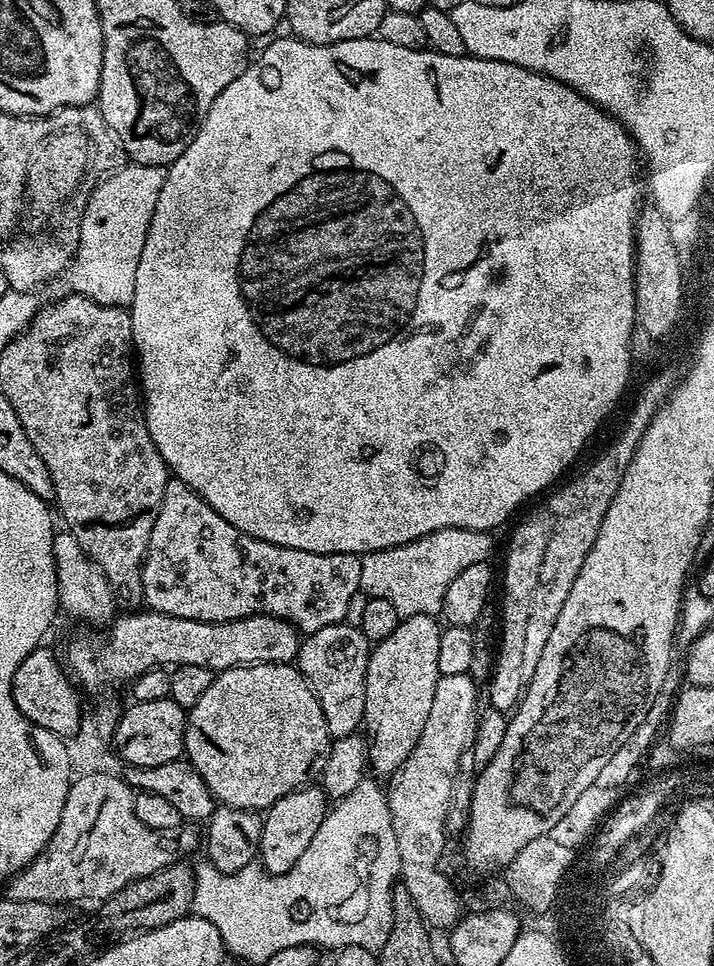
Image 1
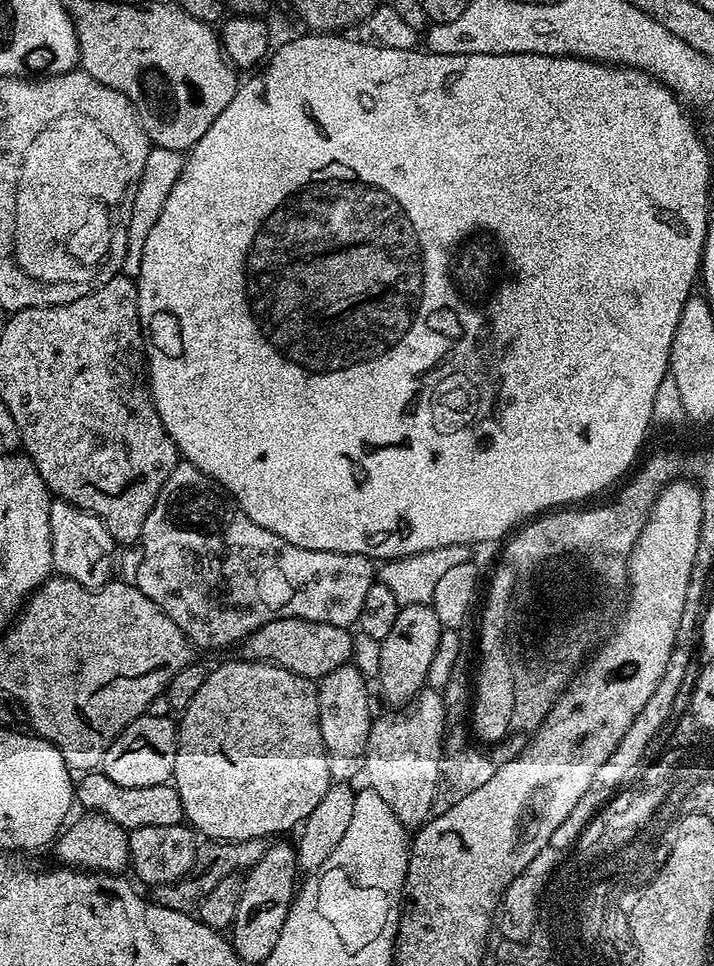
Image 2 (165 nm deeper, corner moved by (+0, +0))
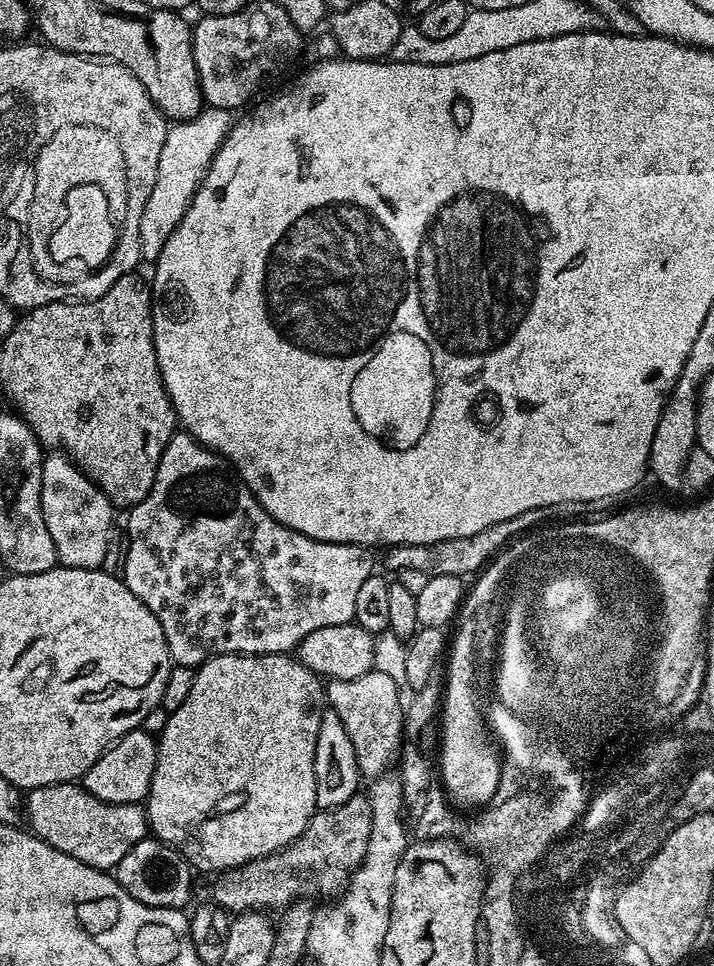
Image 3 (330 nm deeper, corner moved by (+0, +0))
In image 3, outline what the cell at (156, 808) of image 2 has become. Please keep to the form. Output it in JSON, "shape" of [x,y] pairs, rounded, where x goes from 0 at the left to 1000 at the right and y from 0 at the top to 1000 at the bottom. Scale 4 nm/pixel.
{"shape":[[[106,810],[46,816],[38,821],[31,836],[36,842],[36,849],[39,845],[38,856],[45,864],[76,876],[76,880],[98,884],[98,888],[109,888],[109,892],[120,892],[120,896],[147,901],[161,900],[162,894],[171,892],[176,880],[203,869],[210,861],[206,840],[196,832],[155,832],[143,826],[132,826],[132,822],[126,822]]]}

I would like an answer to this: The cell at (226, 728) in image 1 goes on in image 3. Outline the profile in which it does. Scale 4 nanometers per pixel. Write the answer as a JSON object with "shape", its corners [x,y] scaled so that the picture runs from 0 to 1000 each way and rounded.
{"shape":[[[377,677],[373,679],[296,679],[275,692],[272,710],[266,710],[266,719],[249,735],[238,738],[232,752],[221,760],[218,771],[218,792],[216,805],[204,829],[207,856],[211,864],[245,878],[276,904],[297,903],[307,905],[318,899],[332,899],[352,890],[391,882],[412,873],[431,857],[431,852],[445,840],[443,831],[443,802],[440,801],[440,776],[445,772],[448,744],[457,736],[457,712],[450,701],[434,695],[419,682],[403,677]]]}

